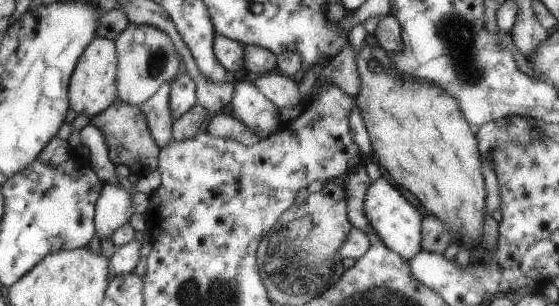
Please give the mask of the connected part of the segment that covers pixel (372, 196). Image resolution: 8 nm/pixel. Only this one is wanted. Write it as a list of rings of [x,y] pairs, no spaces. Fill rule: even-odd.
[[[380,177],[371,183],[365,201],[365,212],[370,223],[376,228],[386,245],[398,255],[410,261],[424,251],[422,240],[425,217],[422,217],[418,207],[414,207],[388,179]]]

